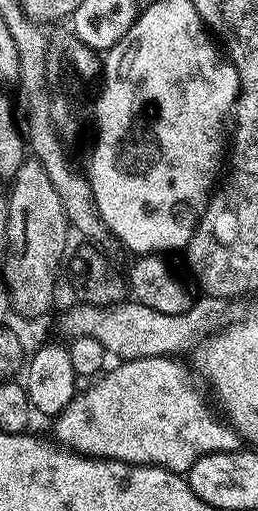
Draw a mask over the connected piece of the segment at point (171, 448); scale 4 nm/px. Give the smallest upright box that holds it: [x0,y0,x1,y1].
[54,356,242,473]

